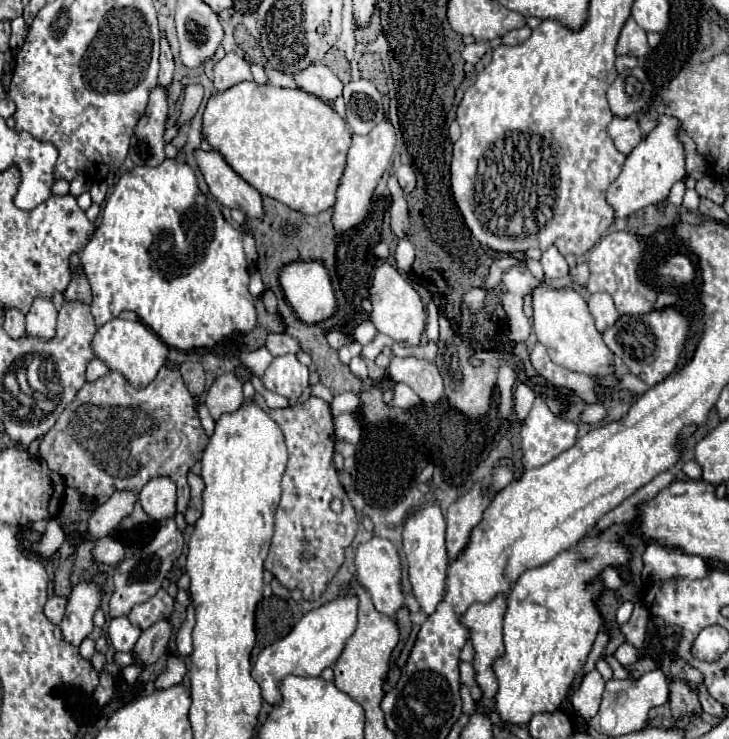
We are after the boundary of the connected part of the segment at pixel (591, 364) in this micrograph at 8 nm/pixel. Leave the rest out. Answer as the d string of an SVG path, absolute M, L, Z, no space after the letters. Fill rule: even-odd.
M540 282L532 288L532 308L534 308L534 332L540 344L546 346L552 362L568 370L586 374L608 374L614 372L616 364L612 352L602 342L602 334L594 326L594 318L588 312L586 300L572 288L552 288Z

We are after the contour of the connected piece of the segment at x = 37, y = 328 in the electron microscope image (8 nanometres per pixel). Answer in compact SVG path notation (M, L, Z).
M42 296L34 298L26 314L26 332L44 340L52 338L56 328L56 316L58 316L58 310L50 298L42 298Z

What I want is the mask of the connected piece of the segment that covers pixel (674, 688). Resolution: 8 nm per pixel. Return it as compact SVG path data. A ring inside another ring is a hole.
M686 680L670 682L670 708L674 718L686 716L686 714L698 714L702 710L696 692L688 686Z

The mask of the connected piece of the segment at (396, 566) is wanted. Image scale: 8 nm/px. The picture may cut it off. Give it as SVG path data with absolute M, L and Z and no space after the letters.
M374 536L372 540L368 540L356 550L356 578L370 592L376 610L380 610L382 614L388 614L390 618L394 618L396 612L404 606L404 592L400 582L402 562L400 562L396 546L390 540Z

